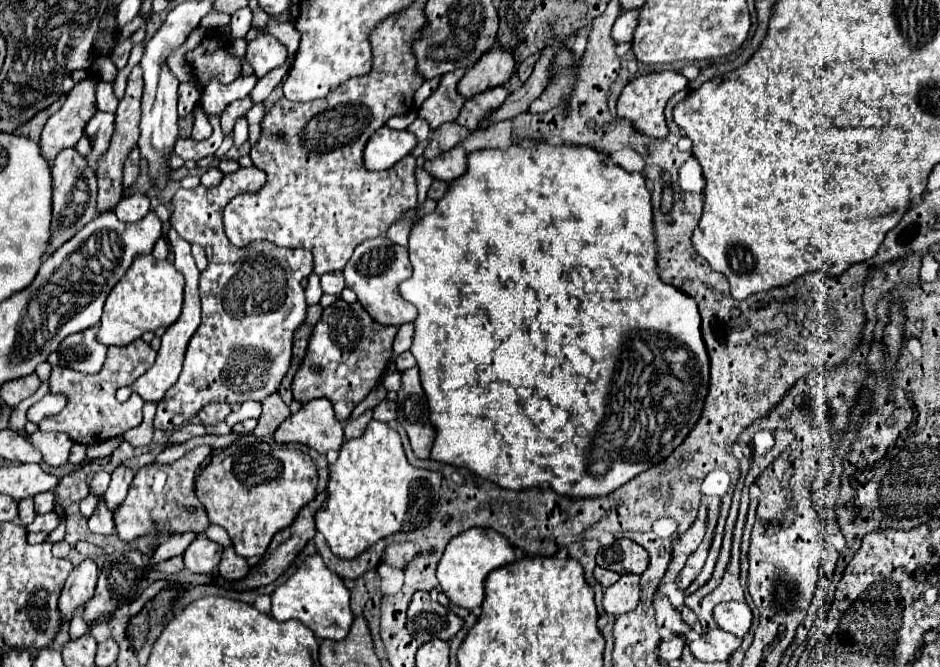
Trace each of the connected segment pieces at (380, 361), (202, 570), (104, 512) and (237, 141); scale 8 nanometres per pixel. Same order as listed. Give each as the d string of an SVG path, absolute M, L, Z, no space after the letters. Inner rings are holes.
M339 298L333 306L323 310L313 336L309 338L307 356L291 386L293 398L301 404L307 404L313 398L327 398L335 408L337 420L343 422L379 382L379 376L387 368L387 360L393 352L391 344L395 332L397 326L377 324L359 302L347 304Z
M197 536L187 550L183 552L185 558L185 568L195 572L195 574L211 574L217 570L219 560L223 554L223 546L205 538L205 536Z
M99 504L97 510L95 510L95 514L89 518L89 530L91 530L93 534L103 534L103 536L107 536L107 534L113 532L113 528L115 528L115 524L113 524L113 514L109 514L109 510L107 510L105 504Z
M246 117L239 118L236 121L234 130L234 146L240 147L248 139L248 122Z

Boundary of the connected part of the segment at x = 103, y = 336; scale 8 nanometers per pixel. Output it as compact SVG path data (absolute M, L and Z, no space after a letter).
M139 256L127 270L125 278L107 296L103 316L99 322L97 340L105 346L127 346L141 338L145 332L169 328L183 308L183 278L167 260L155 260L153 256Z

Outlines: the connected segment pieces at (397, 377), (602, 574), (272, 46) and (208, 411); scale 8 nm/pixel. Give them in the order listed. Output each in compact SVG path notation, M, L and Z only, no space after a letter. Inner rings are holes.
M397 370L389 373L389 375L384 378L383 385L388 392L398 392L399 388L401 387L401 372Z
M595 568L595 580L603 586L603 588L609 588L609 586L613 586L617 580L619 580L619 576L617 574L613 574L613 572L609 572L609 570L605 570L605 568Z
M269 32L257 36L255 40L247 40L247 62L253 66L253 72L257 78L267 76L271 70L279 68L287 60L287 50L283 44L279 44L275 38L271 38Z
M213 402L201 408L201 412L197 414L197 418L205 424L205 426L215 426L219 422L225 422L225 418L229 416L231 406L223 404L223 402Z

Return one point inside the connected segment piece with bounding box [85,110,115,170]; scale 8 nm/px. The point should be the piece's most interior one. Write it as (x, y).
(100, 127)

